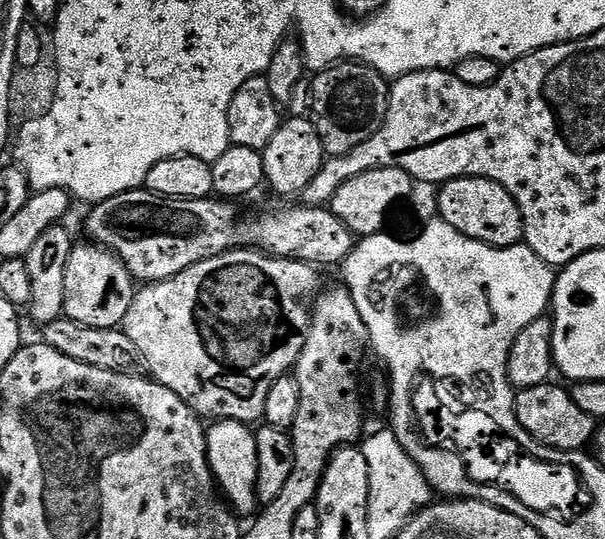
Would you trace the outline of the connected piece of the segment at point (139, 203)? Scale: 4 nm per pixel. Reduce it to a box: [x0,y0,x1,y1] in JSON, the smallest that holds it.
[87,188,357,284]

